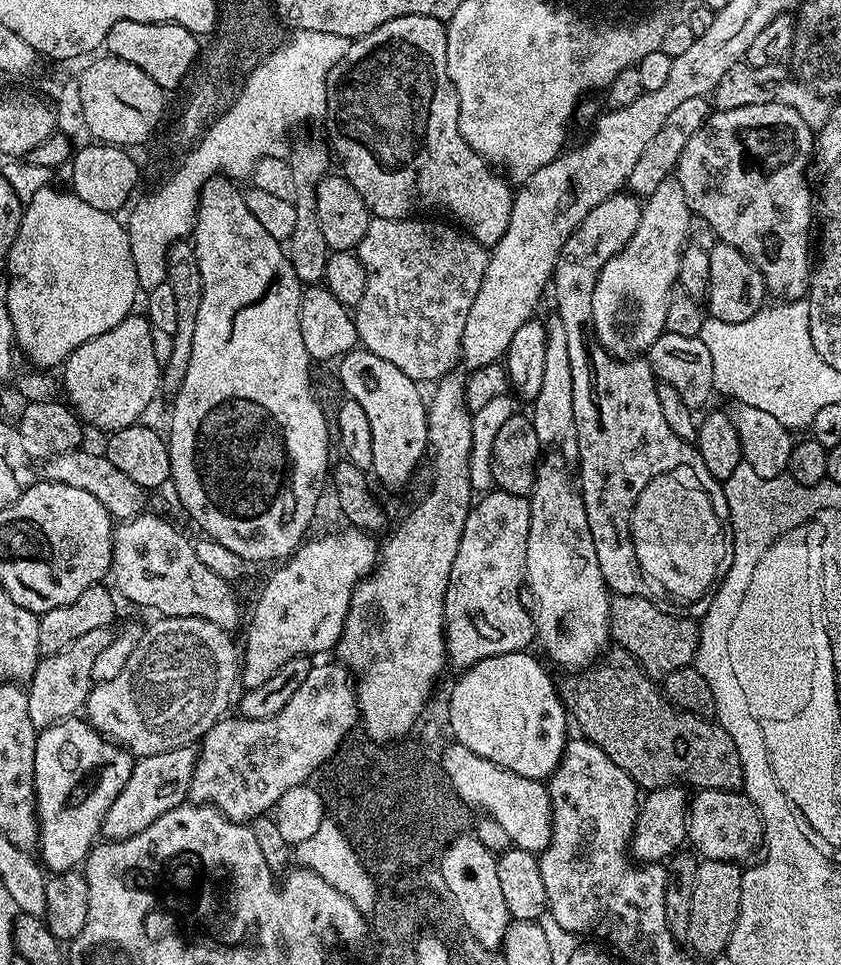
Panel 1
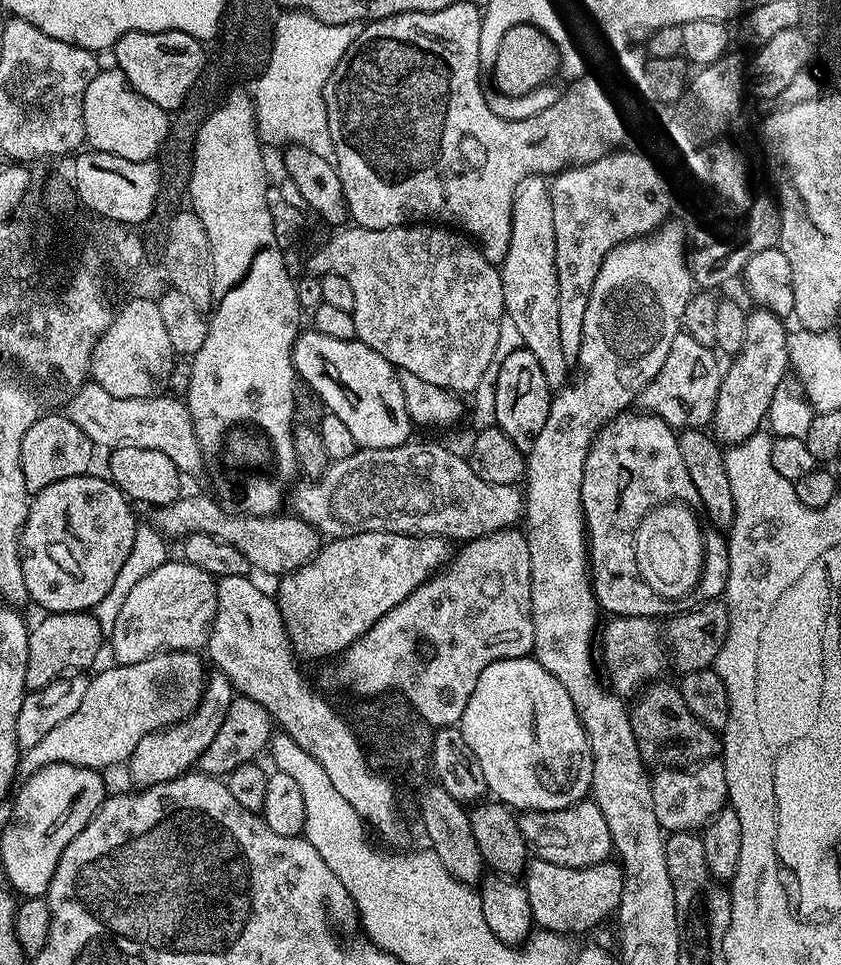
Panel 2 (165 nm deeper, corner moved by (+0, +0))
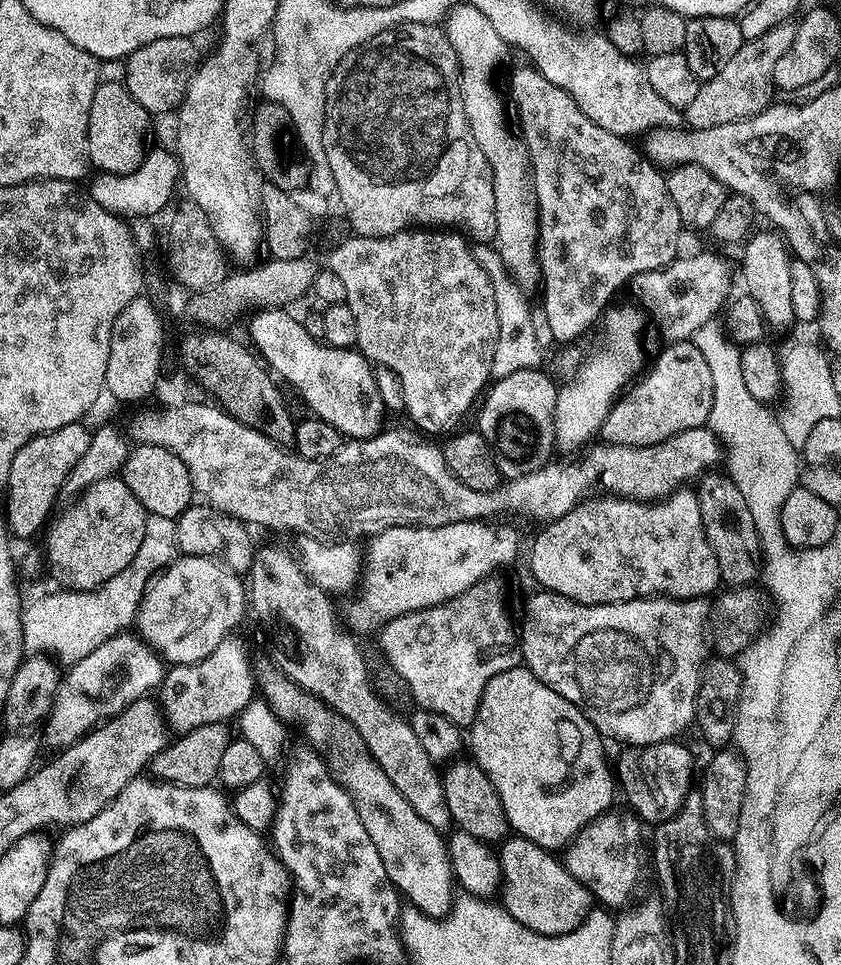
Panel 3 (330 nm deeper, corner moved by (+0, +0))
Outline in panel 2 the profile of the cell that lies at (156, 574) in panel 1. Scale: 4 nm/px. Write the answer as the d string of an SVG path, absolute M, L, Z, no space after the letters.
M222 576L215 581L216 612L212 616L212 628L208 631L206 645L207 659L216 663L215 671L225 676L239 695L258 702L272 716L275 727L294 740L306 754L310 754L326 770L330 782L338 794L358 810L361 821L373 824L384 836L396 836L400 832L400 812L396 809L396 792L392 784L370 763L366 749L356 736L349 721L344 720L304 681L300 673L298 657L292 650L292 643L275 599L268 596L248 576Z

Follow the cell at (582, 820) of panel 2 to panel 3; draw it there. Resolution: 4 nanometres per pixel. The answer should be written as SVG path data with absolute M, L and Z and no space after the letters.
M609 810L594 818L572 839L562 856L562 863L568 873L578 878L582 886L586 886L597 905L608 910L625 907L623 904L635 894L644 876L644 860L646 864L645 825L631 810L616 811Z

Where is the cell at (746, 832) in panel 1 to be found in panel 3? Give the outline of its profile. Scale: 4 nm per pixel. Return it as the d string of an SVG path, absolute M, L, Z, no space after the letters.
M676 740L657 744L625 747L625 752L614 760L614 776L618 788L628 799L627 807L645 825L655 826L670 818L684 804L692 784L692 756Z

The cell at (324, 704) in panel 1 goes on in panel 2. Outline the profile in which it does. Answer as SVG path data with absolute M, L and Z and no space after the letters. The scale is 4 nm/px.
M519 527L500 528L494 534L479 536L477 540L470 540L459 545L460 553L453 555L449 559L446 567L431 576L424 584L419 584L405 600L398 602L394 610L382 614L366 634L357 638L350 647L339 657L340 665L336 668L336 680L344 688L349 688L352 692L357 692L357 697L367 698L369 696L379 696L386 692L394 692L410 701L414 710L422 714L422 718L433 729L450 728L459 725L462 714L466 710L466 702L470 702L470 694L474 694L474 686L478 682L478 674L486 670L499 660L509 660L515 656L527 656L532 652L534 642L534 622L532 621L532 599L530 598L530 546L527 535Z

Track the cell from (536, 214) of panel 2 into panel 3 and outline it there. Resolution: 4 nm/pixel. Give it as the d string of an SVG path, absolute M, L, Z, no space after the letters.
M470 2L459 4L449 8L442 27L456 55L456 65L460 67L462 110L474 134L474 142L478 142L478 150L482 150L488 169L492 172L496 223L494 247L502 256L502 262L513 279L521 288L531 290L532 287L537 287L540 278L540 261L536 258L540 219L536 192L532 189L532 163L524 137L520 135L510 115L509 101L496 85L496 71L499 70L504 55L509 55L510 49L498 30L490 26L490 18L486 18L482 10L478 10Z

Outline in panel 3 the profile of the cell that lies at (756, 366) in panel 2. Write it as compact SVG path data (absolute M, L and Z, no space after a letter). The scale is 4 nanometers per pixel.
M776 230L768 232L753 231L744 241L742 251L744 257L740 260L740 276L744 279L743 291L754 302L758 302L758 310L762 310L765 325L776 328L788 328L797 323L794 314L794 290L792 289L792 275L790 266L793 255L788 247L787 240Z

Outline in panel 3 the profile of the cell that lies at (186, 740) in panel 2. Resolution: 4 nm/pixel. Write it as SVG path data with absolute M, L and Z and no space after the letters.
M240 634L226 637L206 658L193 664L174 664L164 673L158 702L177 733L207 724L222 724L236 718L258 692L252 660Z

